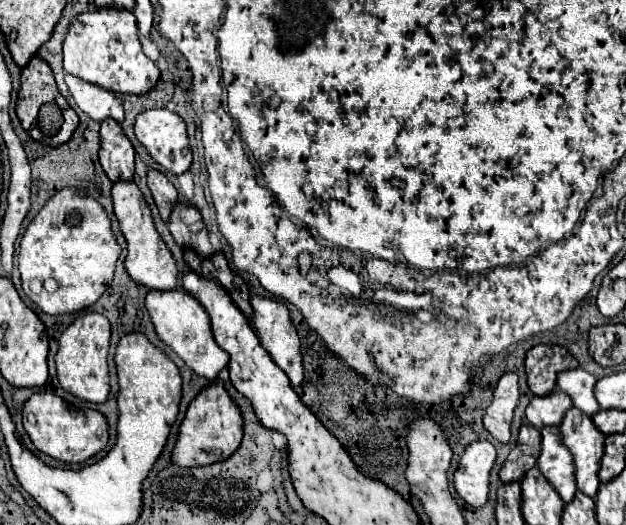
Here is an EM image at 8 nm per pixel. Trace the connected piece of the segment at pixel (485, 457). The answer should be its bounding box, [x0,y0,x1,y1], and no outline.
[454,441,496,507]

